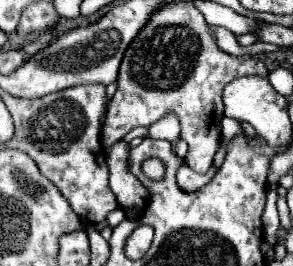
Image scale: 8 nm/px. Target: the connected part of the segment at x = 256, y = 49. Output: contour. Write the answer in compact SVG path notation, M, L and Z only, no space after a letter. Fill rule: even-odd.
M210 26L210 32L218 44L220 50L224 50L226 54L232 54L232 56L256 56L256 54L262 54L262 52L274 52L276 46L272 44L264 44L264 42L256 42L256 44L250 44L250 46L240 46L236 42L236 36L222 28L222 26Z

